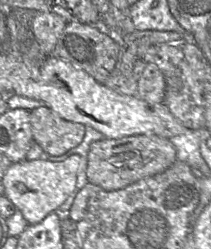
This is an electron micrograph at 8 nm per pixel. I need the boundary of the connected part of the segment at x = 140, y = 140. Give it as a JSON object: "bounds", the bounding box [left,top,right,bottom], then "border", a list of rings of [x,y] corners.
{"bounds":[87,134,177,191],"border":[[[153,134],[105,138],[90,145],[87,178],[89,183],[106,191],[116,191],[166,171],[177,160],[177,149],[169,138]]]}

